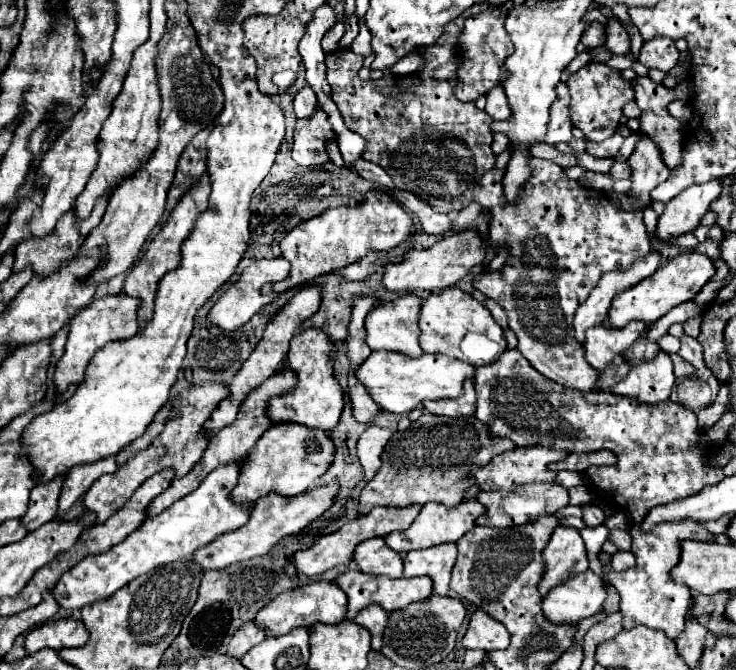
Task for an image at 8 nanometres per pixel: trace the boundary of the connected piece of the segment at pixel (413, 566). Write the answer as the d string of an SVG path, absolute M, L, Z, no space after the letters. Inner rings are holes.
M455 543L411 551L403 559L405 559L405 575L429 575L433 579L433 591L437 595L447 595L451 569L457 559Z

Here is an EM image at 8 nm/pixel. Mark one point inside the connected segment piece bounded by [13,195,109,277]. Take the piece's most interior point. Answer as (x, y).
(44, 255)

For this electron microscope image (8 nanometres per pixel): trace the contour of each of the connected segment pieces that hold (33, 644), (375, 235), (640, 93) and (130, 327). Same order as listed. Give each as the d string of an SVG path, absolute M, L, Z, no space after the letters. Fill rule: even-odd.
M65 617L65 619L43 623L33 631L29 631L25 639L25 649L27 653L35 653L45 647L61 651L65 647L81 647L87 643L87 639L89 639L89 631L83 625L83 621Z
M371 189L357 207L327 209L323 215L317 215L297 225L291 233L287 233L285 239L281 241L281 253L291 263L291 273L285 281L265 285L261 291L267 295L305 285L319 275L355 263L367 253L367 249L389 251L391 247L397 247L413 233L415 233L413 217L401 207L401 203L397 203L383 189Z
M637 77L637 79L633 81L633 89L635 89L635 101L637 101L639 109L643 111L643 113L641 113L641 119L639 119L639 125L641 125L639 129L645 131L645 133L657 143L657 147L659 147L659 151L661 151L663 163L665 163L669 169L677 167L677 163L681 163L683 123L677 121L677 119L673 119L673 117L669 115L667 107L669 107L669 103L671 103L673 99L687 100L690 97L688 86L681 83L677 85L675 89L667 89L667 87L663 87L661 83L651 81L649 77ZM675 91L677 95L675 95Z
M125 293L119 295L107 295L101 299L95 299L91 305L83 307L73 319L71 319L71 329L69 329L69 339L65 345L63 357L57 361L55 367L55 387L57 391L65 391L71 383L79 385L83 383L83 373L89 363L89 359L95 355L97 349L101 349L109 341L117 339L127 339L129 335L135 335L139 329L137 325L137 309L141 301L137 297L129 297Z

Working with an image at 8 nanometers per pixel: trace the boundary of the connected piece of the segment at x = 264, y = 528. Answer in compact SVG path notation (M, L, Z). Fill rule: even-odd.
M325 485L325 487L313 489L313 491L305 491L301 495L295 495L295 497L283 497L283 495L277 495L277 493L269 493L269 495L255 501L255 509L253 509L249 521L243 527L239 527L235 531L227 531L225 535L207 543L205 547L201 547L195 553L193 559L205 571L209 571L209 569L225 569L227 565L239 563L243 559L261 557L261 555L269 553L271 547L279 539L299 533L303 527L307 527L317 517L321 517L327 509L331 509L337 495L339 495L339 485Z

